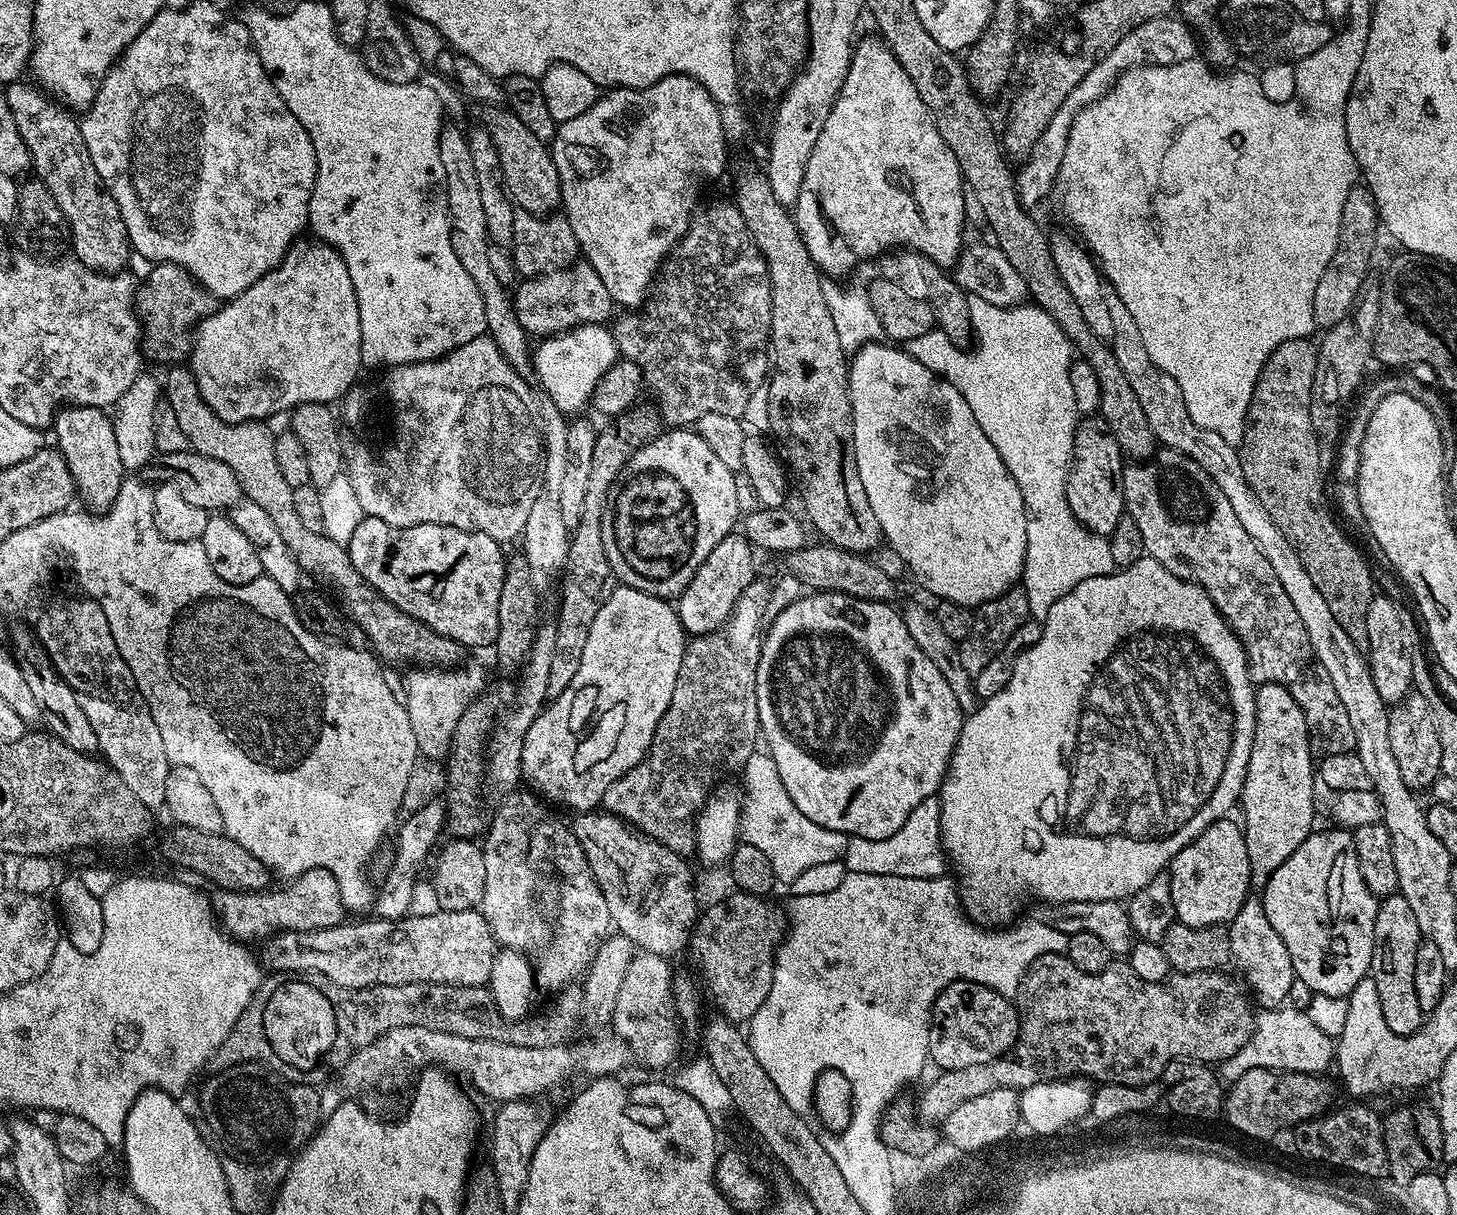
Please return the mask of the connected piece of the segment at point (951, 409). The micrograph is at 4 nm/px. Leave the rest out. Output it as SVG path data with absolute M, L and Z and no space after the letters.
M888 342L867 344L851 357L848 365L848 393L852 407L858 478L862 478L862 487L866 489L866 498L870 498L870 507L874 510L874 518L878 518L887 547L901 555L907 571L912 576L916 575L924 583L925 590L936 596L937 601L949 600L952 604L979 606L1007 592L1021 579L1026 558L1026 510L1022 502L1022 490L1018 482L1014 482L1010 470L1006 470L1006 462L1002 462L998 450L994 450L994 442L990 442L982 426L978 426L978 418L974 418L970 406L966 406L966 398L962 398L962 394L958 394L950 382L926 370L926 366L922 366L922 362L918 362L918 358L914 358L903 347Z

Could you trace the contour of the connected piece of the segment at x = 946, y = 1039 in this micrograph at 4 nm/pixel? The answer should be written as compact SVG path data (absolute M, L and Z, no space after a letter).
M956 980L940 991L932 1007L932 1025L928 1031L930 1038L928 1055L931 1063L937 1064L937 1069L946 1072L962 1070L962 1066L978 1066L982 1062L996 1060L1009 1052L1016 1044L1019 1029L1020 1013L1017 1012L1015 1003L1009 997L998 994L992 988L982 986L978 982Z

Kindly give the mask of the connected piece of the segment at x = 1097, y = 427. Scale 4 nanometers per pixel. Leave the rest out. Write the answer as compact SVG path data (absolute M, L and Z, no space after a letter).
M1096 414L1081 419L1076 426L1072 462L1068 465L1068 485L1064 493L1066 494L1066 502L1070 502L1070 510L1074 514L1074 518L1078 518L1081 526L1089 528L1098 536L1105 538L1111 536L1114 526L1118 526L1118 522L1126 515L1124 506L1125 467L1126 457L1120 451L1114 434L1108 429L1108 423Z

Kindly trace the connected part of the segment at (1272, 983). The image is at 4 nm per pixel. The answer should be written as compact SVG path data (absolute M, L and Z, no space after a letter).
M1249 898L1242 910L1234 914L1226 931L1230 938L1232 960L1240 967L1245 980L1243 983L1254 1000L1256 995L1255 1003L1260 1003L1259 1007L1264 1010L1281 1007L1288 1000L1290 986L1297 980L1296 971L1290 962L1290 950L1286 950L1286 942L1278 938L1274 926L1270 926L1270 918L1266 918L1263 903L1259 899Z

